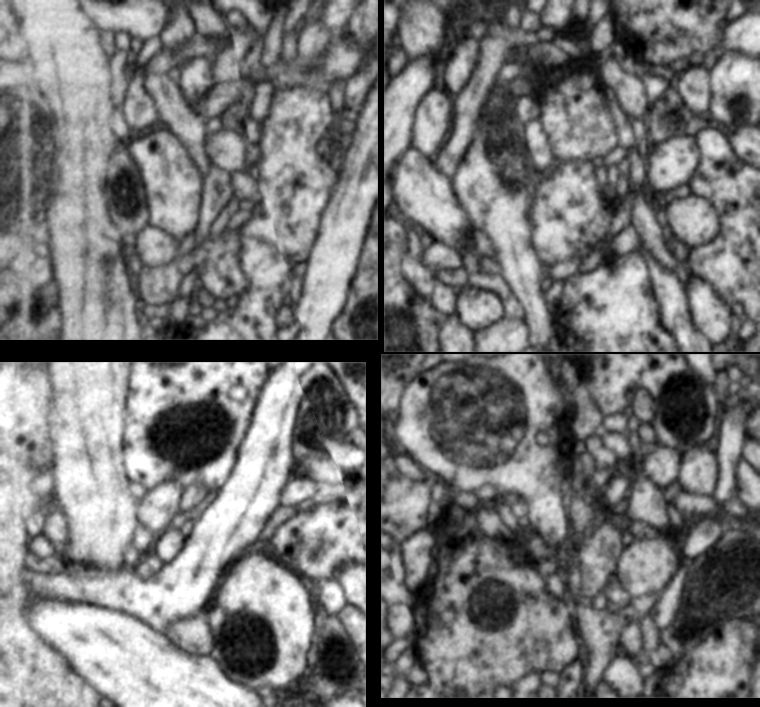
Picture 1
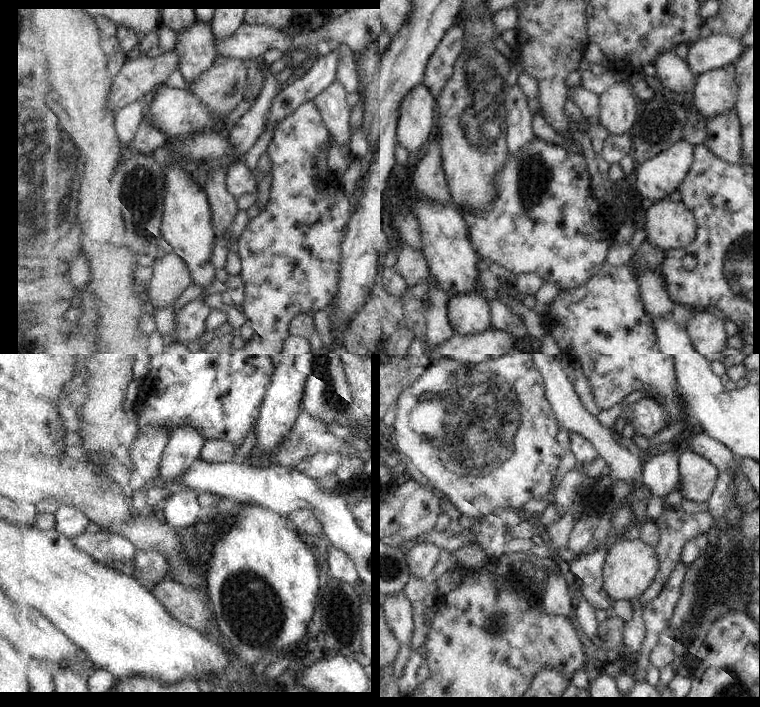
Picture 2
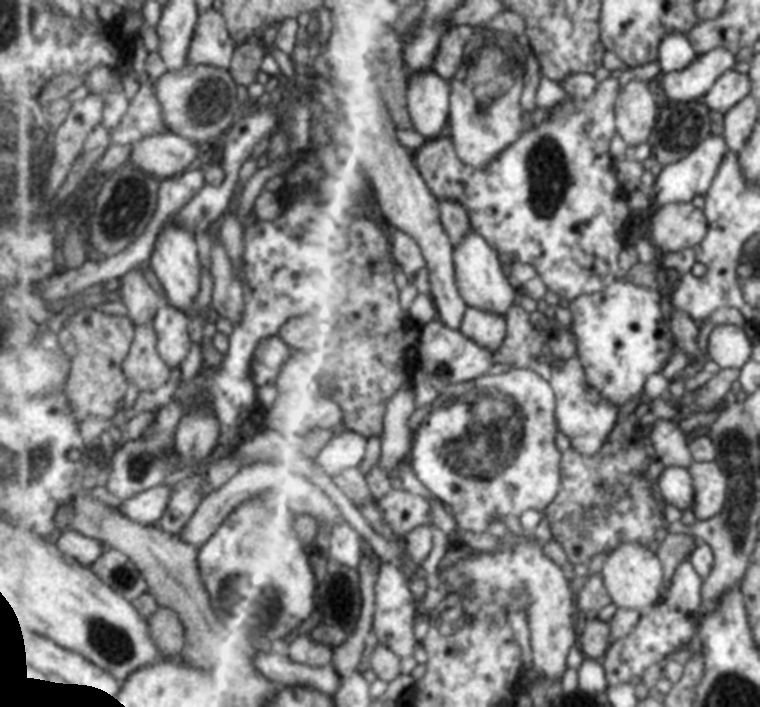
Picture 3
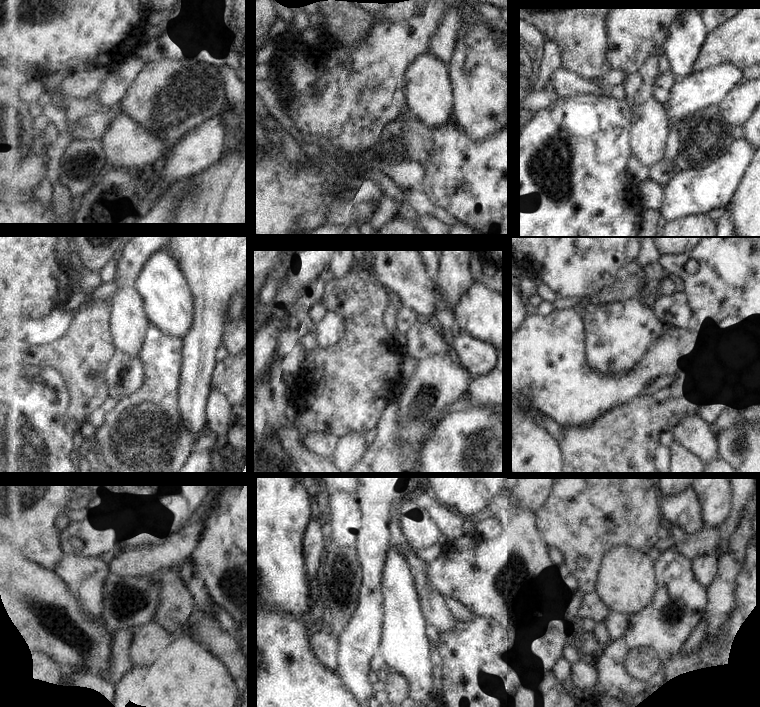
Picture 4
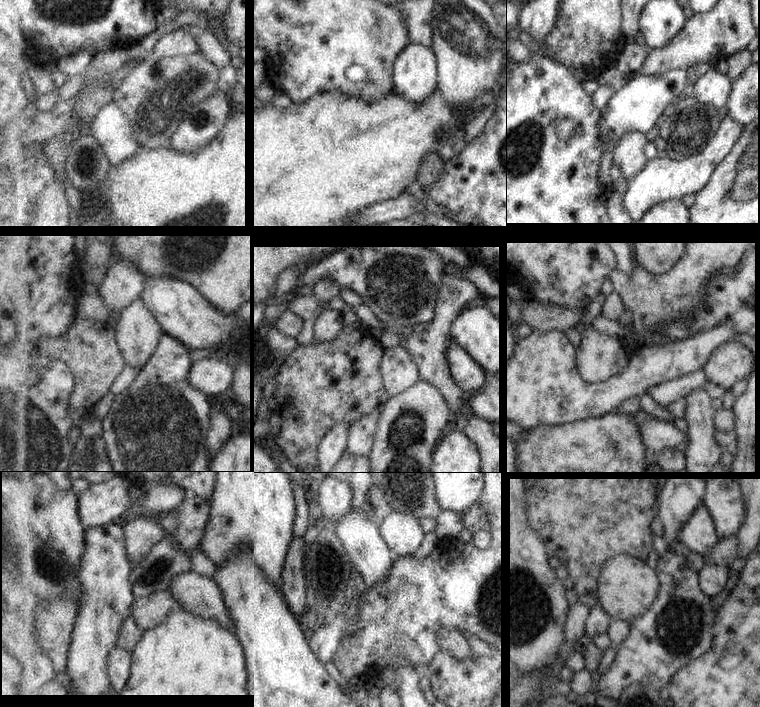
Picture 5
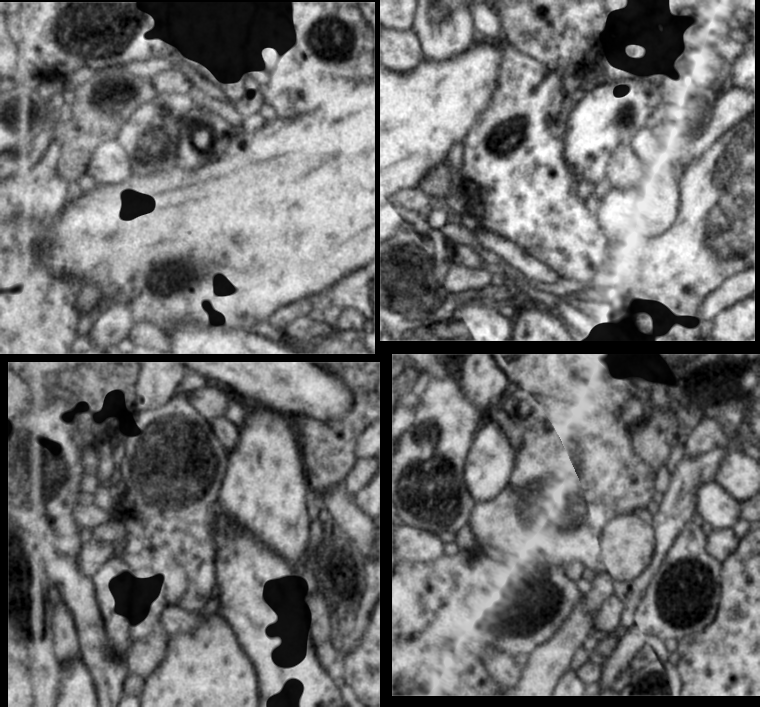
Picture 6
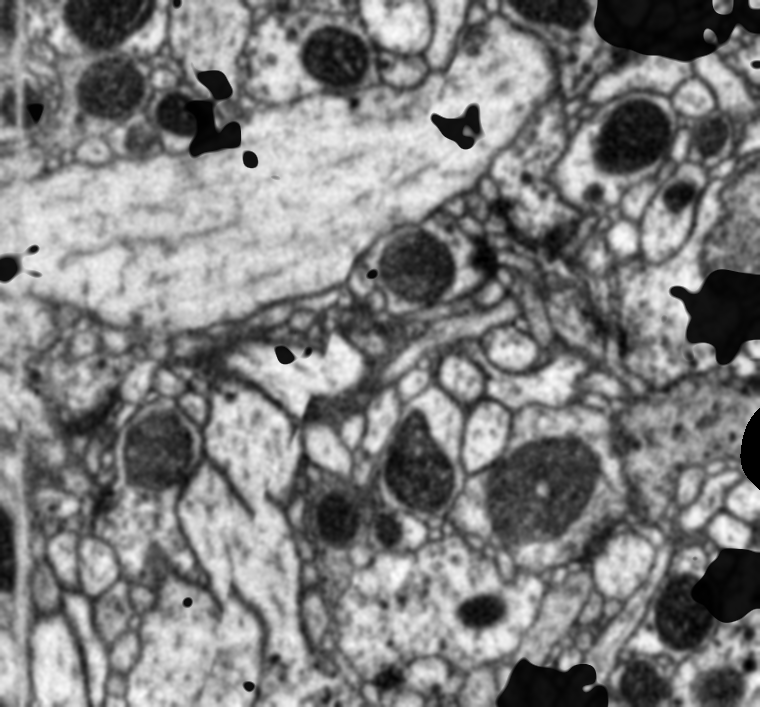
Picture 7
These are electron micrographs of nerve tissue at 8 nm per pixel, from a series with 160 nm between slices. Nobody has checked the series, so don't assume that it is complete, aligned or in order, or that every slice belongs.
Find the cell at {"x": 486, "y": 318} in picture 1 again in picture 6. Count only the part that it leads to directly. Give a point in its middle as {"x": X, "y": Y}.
{"x": 484, "y": 382}

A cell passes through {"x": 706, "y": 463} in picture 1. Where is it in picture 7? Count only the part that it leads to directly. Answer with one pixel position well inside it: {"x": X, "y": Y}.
{"x": 750, "y": 501}

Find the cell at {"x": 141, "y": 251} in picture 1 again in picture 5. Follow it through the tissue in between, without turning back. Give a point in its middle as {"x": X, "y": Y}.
{"x": 139, "y": 334}

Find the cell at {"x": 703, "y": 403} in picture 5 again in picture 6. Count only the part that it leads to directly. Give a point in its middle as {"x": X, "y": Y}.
{"x": 711, "y": 435}

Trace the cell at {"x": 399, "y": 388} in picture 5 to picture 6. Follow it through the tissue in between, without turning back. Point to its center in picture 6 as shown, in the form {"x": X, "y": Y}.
{"x": 411, "y": 283}

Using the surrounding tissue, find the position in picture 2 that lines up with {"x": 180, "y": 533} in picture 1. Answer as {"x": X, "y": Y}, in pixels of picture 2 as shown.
{"x": 190, "y": 506}

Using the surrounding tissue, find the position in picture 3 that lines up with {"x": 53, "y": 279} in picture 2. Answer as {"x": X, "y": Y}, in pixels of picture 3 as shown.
{"x": 26, "y": 272}

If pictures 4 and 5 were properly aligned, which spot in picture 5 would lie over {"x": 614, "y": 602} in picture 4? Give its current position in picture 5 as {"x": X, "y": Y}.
{"x": 617, "y": 611}

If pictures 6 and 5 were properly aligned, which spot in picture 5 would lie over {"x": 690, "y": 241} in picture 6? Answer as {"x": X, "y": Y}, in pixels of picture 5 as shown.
{"x": 694, "y": 279}

